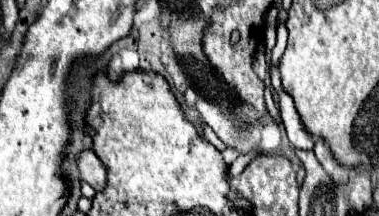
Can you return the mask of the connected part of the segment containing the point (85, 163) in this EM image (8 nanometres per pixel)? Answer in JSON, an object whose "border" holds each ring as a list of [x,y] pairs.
{"border":[[[93,148],[85,150],[79,160],[79,170],[81,170],[81,176],[87,184],[91,184],[97,192],[101,192],[105,188],[105,180],[107,180],[107,168],[105,164],[97,158],[97,154],[93,152]]]}

